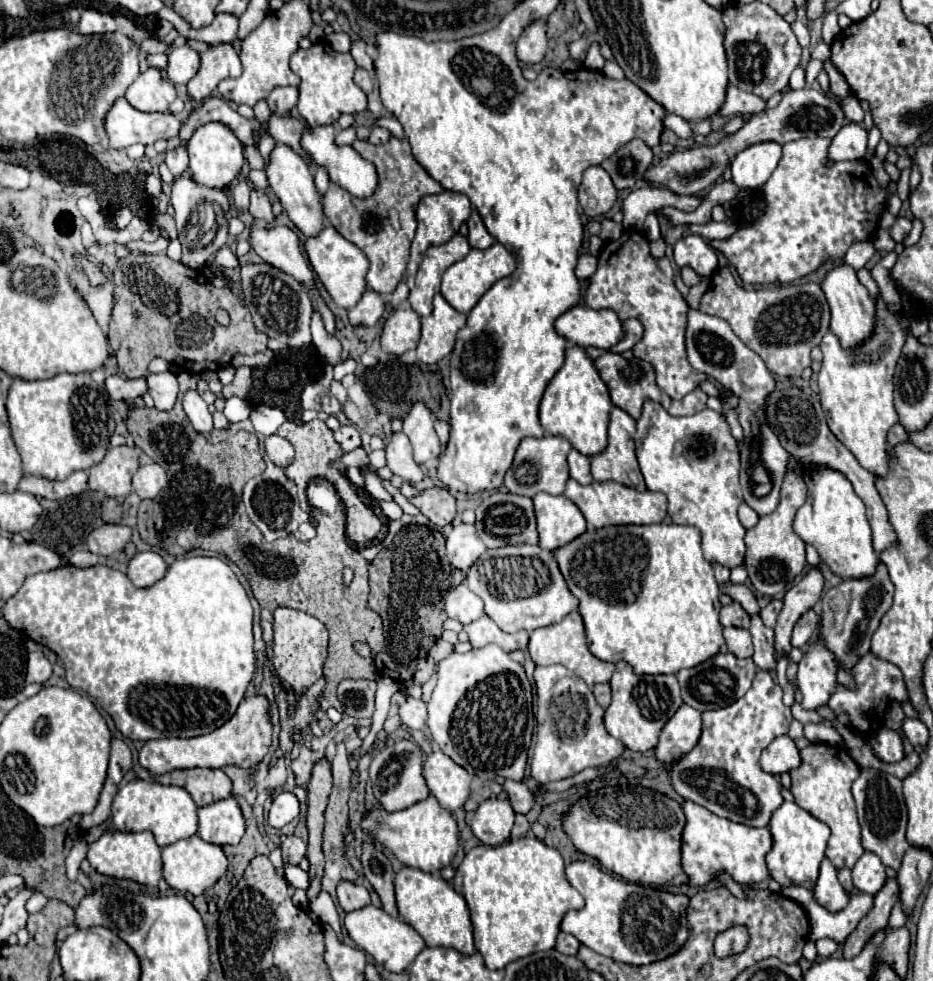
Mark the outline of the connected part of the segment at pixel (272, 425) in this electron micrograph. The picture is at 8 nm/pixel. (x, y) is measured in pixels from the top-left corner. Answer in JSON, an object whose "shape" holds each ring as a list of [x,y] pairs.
{"shape":[[[258,406],[252,410],[250,414],[250,422],[254,426],[254,430],[260,434],[260,436],[270,436],[278,430],[280,424],[286,422],[286,414],[278,408],[278,406]]]}

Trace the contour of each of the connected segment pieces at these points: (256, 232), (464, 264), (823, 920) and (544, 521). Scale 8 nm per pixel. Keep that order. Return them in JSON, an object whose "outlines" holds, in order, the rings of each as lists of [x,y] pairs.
{"outlines":[[[[278,224],[276,228],[260,228],[260,226],[254,228],[254,226],[252,226],[252,228],[250,228],[250,244],[252,244],[252,250],[254,250],[262,260],[266,260],[268,264],[280,268],[282,272],[294,276],[296,280],[300,280],[300,282],[304,284],[304,288],[306,288],[306,292],[308,292],[308,296],[310,296],[310,300],[312,300],[312,306],[322,312],[326,330],[328,330],[330,334],[334,334],[334,316],[332,316],[332,312],[328,310],[328,306],[324,304],[322,296],[318,294],[318,290],[316,290],[316,286],[314,286],[314,276],[312,276],[312,270],[306,266],[306,260],[304,260],[304,256],[302,256],[302,252],[300,252],[300,240],[298,240],[298,236],[296,236],[288,226],[280,226],[280,224]]],[[[496,242],[488,250],[470,250],[470,254],[464,260],[452,264],[444,272],[444,276],[442,276],[442,288],[440,288],[440,292],[448,300],[448,304],[454,306],[458,312],[470,312],[476,306],[476,302],[480,300],[480,296],[496,280],[510,276],[514,270],[516,270],[514,256],[506,250],[506,246],[502,246],[500,242]]],[[[784,886],[782,894],[806,908],[810,926],[812,926],[810,938],[832,938],[840,944],[856,930],[860,918],[870,910],[870,904],[872,904],[872,896],[856,894],[850,898],[844,910],[832,914],[820,904],[816,904],[812,898],[812,892],[802,886]]],[[[538,492],[532,502],[542,548],[554,550],[574,540],[574,536],[580,536],[586,530],[586,520],[580,508],[564,494],[552,496],[546,492]]]]}

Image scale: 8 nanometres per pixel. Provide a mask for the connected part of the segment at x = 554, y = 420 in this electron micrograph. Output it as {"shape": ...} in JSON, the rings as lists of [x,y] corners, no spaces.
{"shape":[[[580,346],[566,348],[564,366],[550,380],[542,402],[540,402],[540,422],[546,434],[562,436],[570,440],[570,444],[586,454],[594,456],[606,448],[608,436],[608,414],[612,410],[612,400],[608,396],[608,388],[602,382],[592,358]]]}

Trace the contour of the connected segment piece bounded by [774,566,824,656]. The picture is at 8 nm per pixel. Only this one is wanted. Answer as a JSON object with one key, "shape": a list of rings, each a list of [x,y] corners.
{"shape":[[[814,566],[800,580],[796,580],[796,584],[784,594],[784,608],[782,608],[782,612],[778,616],[778,624],[774,628],[778,656],[782,652],[790,652],[792,628],[794,628],[796,620],[820,600],[822,588],[824,588],[824,574],[820,572],[818,566]]]}

